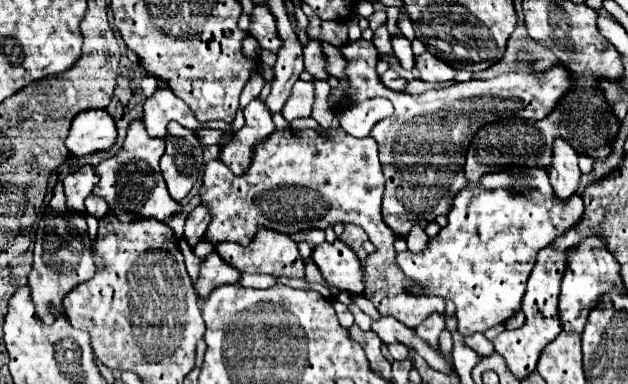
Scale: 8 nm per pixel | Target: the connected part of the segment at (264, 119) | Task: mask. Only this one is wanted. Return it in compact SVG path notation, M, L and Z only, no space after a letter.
M258 99L248 103L248 107L244 109L244 117L246 117L246 125L240 131L236 131L234 139L220 151L220 161L234 175L244 175L248 171L252 163L254 147L276 131L270 111Z

